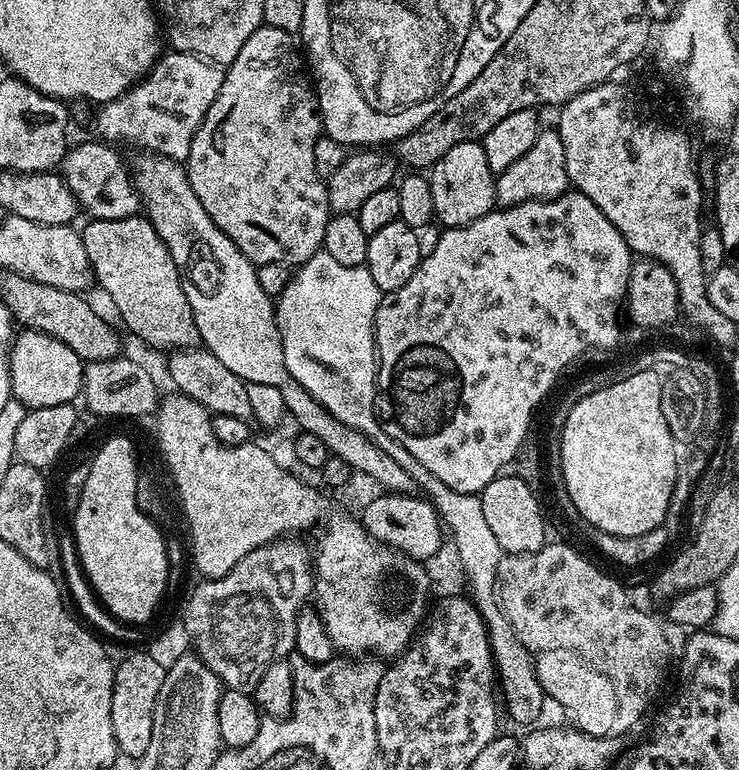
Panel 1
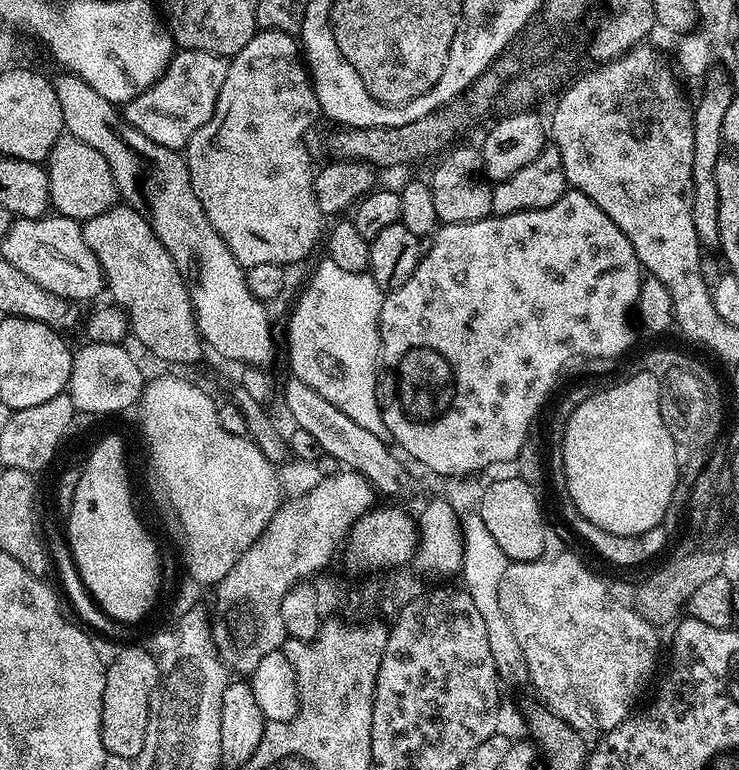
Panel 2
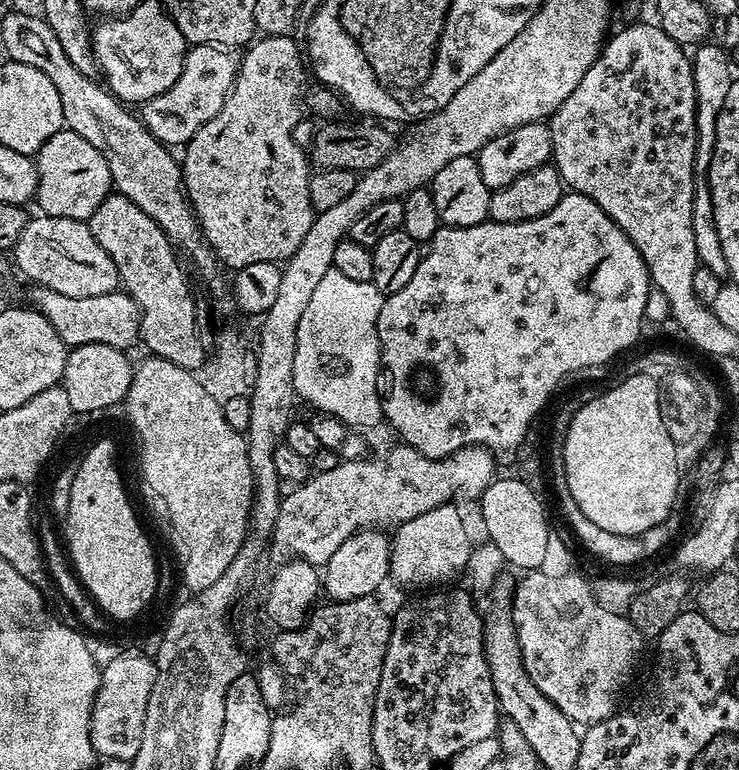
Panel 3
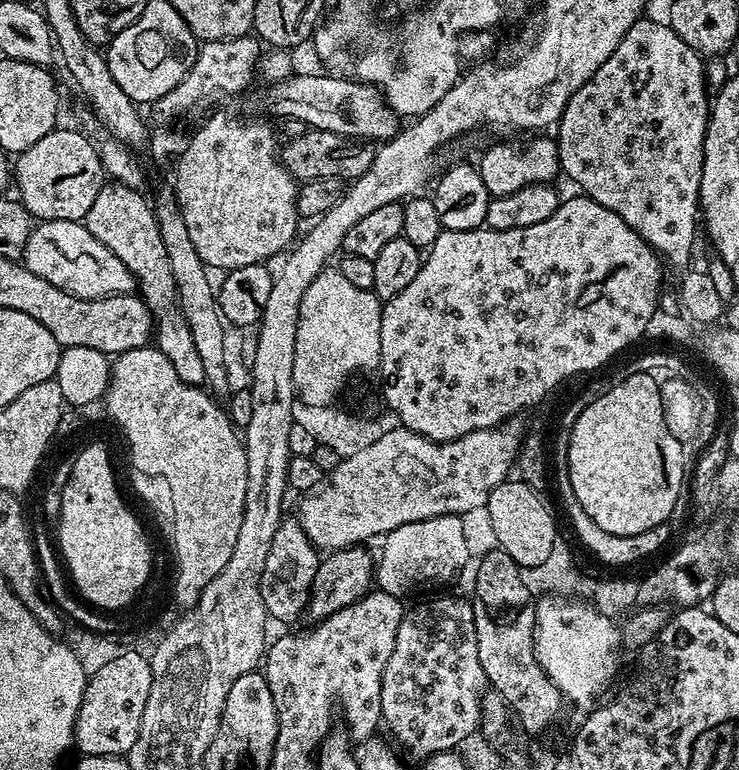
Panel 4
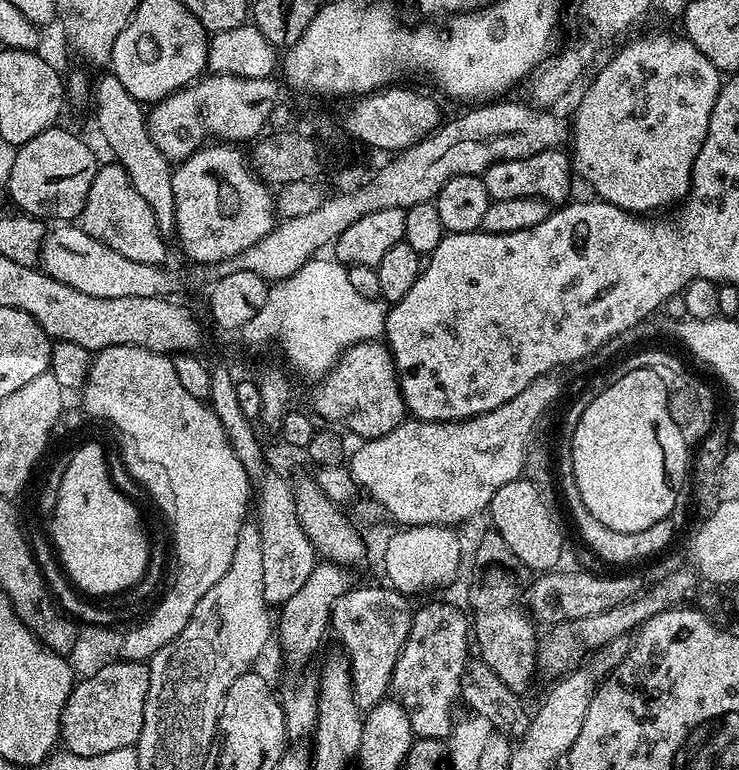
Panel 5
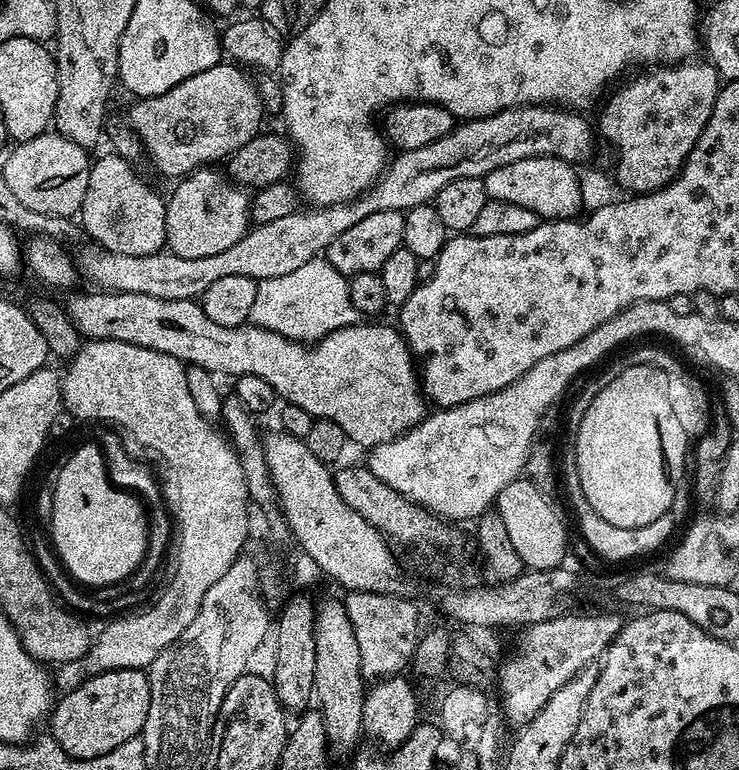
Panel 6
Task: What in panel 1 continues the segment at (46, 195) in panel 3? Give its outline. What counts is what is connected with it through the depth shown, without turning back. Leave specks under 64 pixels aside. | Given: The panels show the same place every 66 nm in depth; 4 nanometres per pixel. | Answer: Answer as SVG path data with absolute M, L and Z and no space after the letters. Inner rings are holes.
M95 142L96 144L80 144L69 147L62 161L62 175L64 181L70 186L77 205L84 208L93 220L113 220L114 218L130 218L141 211L140 196L132 184L132 173L126 160L119 156L117 149L108 142Z

